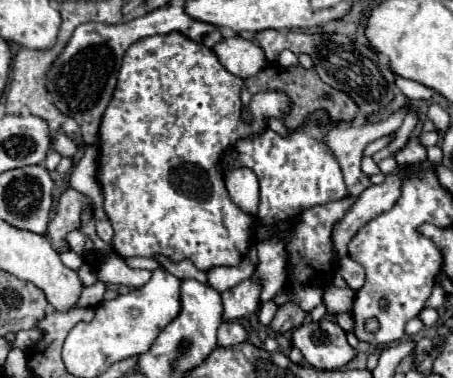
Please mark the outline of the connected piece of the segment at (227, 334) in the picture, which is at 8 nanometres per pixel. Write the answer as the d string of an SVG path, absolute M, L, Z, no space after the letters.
M225 322L221 324L221 330L217 334L217 344L219 346L233 346L237 342L245 342L247 332L239 322Z

